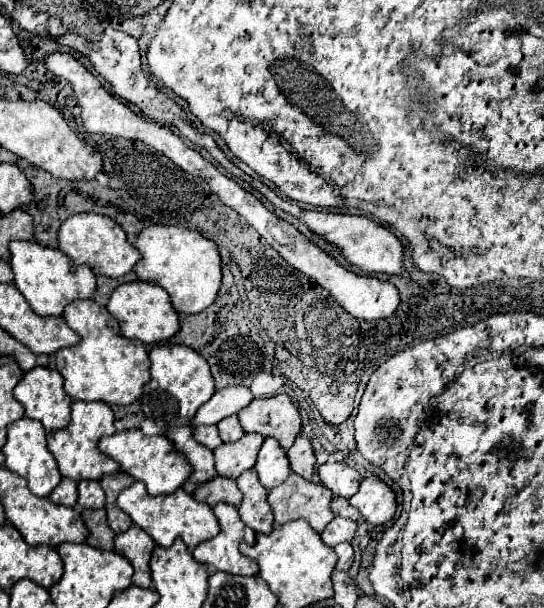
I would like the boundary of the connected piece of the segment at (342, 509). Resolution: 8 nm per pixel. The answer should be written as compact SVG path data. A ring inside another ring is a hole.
M340 497L332 499L332 513L336 517L348 517L352 521L358 521L360 519L360 513L348 503L348 499L340 499Z

